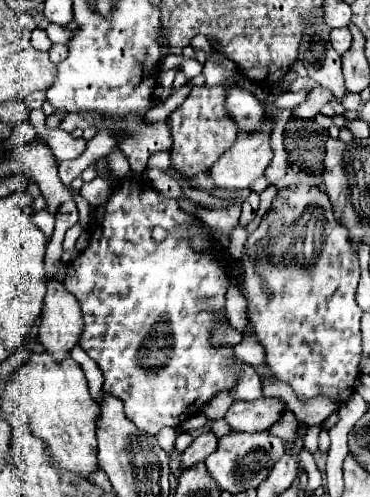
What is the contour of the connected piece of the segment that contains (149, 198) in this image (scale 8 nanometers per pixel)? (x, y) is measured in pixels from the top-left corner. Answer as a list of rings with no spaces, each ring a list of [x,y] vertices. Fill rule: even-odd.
[[[125,181],[121,185],[113,187],[113,195],[109,197],[109,201],[101,207],[97,207],[93,211],[93,221],[89,223],[89,233],[91,233],[91,243],[89,247],[75,259],[69,263],[67,269],[67,277],[63,281],[65,289],[69,293],[73,293],[81,305],[85,323],[83,323],[83,335],[79,337],[79,345],[87,351],[87,355],[99,365],[99,369],[103,371],[105,383],[103,389],[115,397],[119,397],[125,405],[125,415],[141,429],[147,431],[151,435],[157,435],[163,427],[179,427],[185,419],[191,417],[191,407],[195,407],[195,413],[201,411],[201,407],[215,397],[219,391],[223,389],[231,389],[235,385],[235,379],[239,377],[239,369],[227,369],[227,359],[233,355],[231,347],[225,349],[213,349],[213,345],[209,343],[209,331],[211,331],[211,319],[213,313],[217,311],[225,311],[225,289],[227,289],[227,273],[223,269],[223,265],[217,261],[217,253],[211,251],[197,251],[189,245],[185,235],[175,233],[175,225],[179,223],[189,223],[193,219],[193,215],[185,213],[183,209],[179,209],[175,199],[167,199],[163,195],[159,195],[149,183],[143,181]],[[153,227],[163,227],[167,231],[167,237],[163,241],[155,241],[151,237],[151,229]]]

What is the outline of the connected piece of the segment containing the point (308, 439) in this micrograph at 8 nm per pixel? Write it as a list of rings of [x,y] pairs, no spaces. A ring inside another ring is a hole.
[[[308,425],[307,427],[307,431],[304,437],[304,446],[312,455],[314,455],[318,450],[318,437],[320,431],[320,425]]]

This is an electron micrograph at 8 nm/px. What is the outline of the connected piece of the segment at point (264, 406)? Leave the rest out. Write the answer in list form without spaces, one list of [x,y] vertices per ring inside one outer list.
[[[263,397],[251,403],[235,401],[225,413],[223,421],[231,427],[231,431],[239,433],[257,433],[267,431],[285,411],[285,405],[277,397]]]

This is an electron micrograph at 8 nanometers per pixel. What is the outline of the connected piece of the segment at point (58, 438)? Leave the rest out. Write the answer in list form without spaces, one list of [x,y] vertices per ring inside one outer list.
[[[41,351],[17,369],[7,382],[5,392],[15,405],[19,405],[19,409],[27,413],[33,435],[41,437],[49,445],[59,469],[81,477],[87,477],[87,473],[97,469],[95,419],[99,415],[99,405],[89,393],[85,373],[79,363],[71,357],[55,361],[49,351]]]

